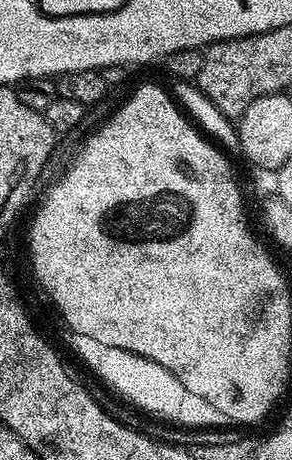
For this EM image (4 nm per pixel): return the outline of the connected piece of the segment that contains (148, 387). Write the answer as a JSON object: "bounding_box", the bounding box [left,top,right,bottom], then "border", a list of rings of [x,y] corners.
{"bounding_box":[72,336,236,430],"border":[[[72,336],[72,346],[86,359],[87,366],[108,387],[115,388],[124,399],[131,400],[136,407],[143,408],[146,412],[155,412],[156,415],[163,416],[166,420],[175,420],[173,422],[175,425],[189,426],[194,430],[213,430],[236,425],[236,418],[231,417],[230,412],[222,415],[221,412],[215,410],[213,404],[209,404],[204,398],[192,396],[170,374],[166,374],[162,368],[150,362],[142,362],[120,350],[106,350],[94,340],[84,338],[84,336]]]}

